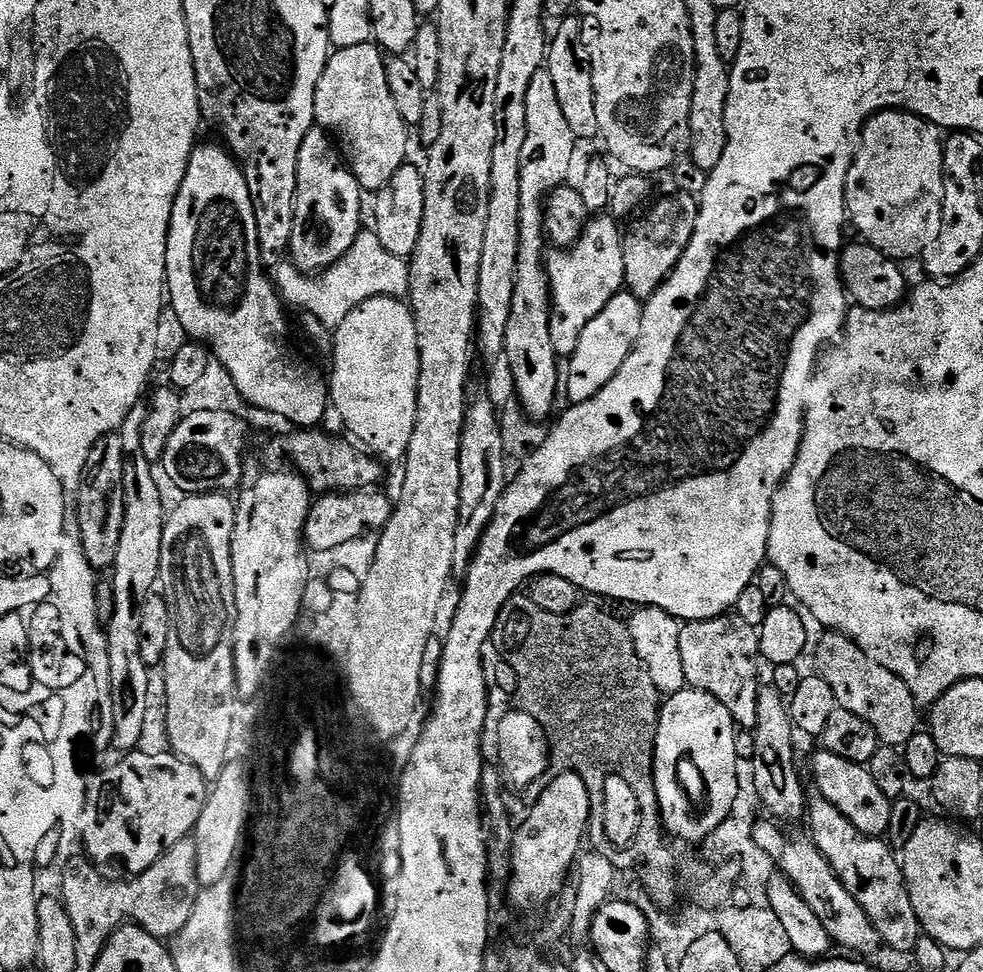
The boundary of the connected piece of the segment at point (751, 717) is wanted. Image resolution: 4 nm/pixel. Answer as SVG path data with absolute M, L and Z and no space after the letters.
M735 614L715 616L709 620L689 620L680 629L680 650L685 685L718 698L741 729L755 728L758 683L756 664L752 659L757 659L760 650L757 629Z

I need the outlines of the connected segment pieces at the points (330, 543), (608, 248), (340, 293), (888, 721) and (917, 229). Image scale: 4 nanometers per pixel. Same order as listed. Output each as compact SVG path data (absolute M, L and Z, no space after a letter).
M376 486L354 488L351 490L332 490L313 499L312 508L304 523L304 539L309 549L332 552L367 532L379 533L392 517L393 501Z
M597 215L585 223L579 240L571 248L547 253L548 291L552 293L550 338L557 357L569 358L574 354L586 324L624 288L624 241L622 228L615 223L619 224L611 215Z
M362 230L344 256L319 274L302 272L291 262L281 262L275 265L274 283L285 305L292 307L293 304L299 310L310 312L329 330L335 330L346 318L346 314L350 314L350 310L370 298L407 297L408 266L409 261L405 257L390 254L390 250L378 242L376 231Z
M831 630L816 644L815 671L824 679L826 686L834 690L834 698L839 707L858 714L874 730L877 741L884 746L903 746L918 730L916 724L916 699L910 694L910 686L902 682L886 666L878 666L874 658L867 654L840 632Z
M889 110L877 112L865 120L856 157L852 159L844 187L847 219L851 227L853 224L864 235L861 236L863 243L872 244L879 252L885 252L897 262L905 262L911 256L919 257L926 246L938 238L938 230L942 230L943 157L941 133L913 112Z

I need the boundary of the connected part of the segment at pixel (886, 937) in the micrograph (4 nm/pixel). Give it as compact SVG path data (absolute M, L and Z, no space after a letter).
M812 794L806 800L808 816L807 835L820 853L830 862L834 874L850 890L854 902L862 906L866 918L874 926L879 943L889 944L892 948L909 947L910 941L917 935L918 925L908 891L904 885L904 869L901 861L883 844L883 839L868 836L858 831L845 816L819 794Z

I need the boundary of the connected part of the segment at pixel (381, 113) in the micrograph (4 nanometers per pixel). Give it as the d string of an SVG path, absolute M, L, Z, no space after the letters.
M372 42L335 49L328 57L328 65L322 70L322 78L316 83L314 98L316 124L331 133L345 149L349 148L349 152L346 152L346 163L356 175L361 189L369 194L381 192L386 182L390 182L390 178L394 178L396 171L409 159L410 128L405 124L402 114L398 114L398 102L394 102L394 94L390 94L390 82L386 82L385 59L385 53Z

